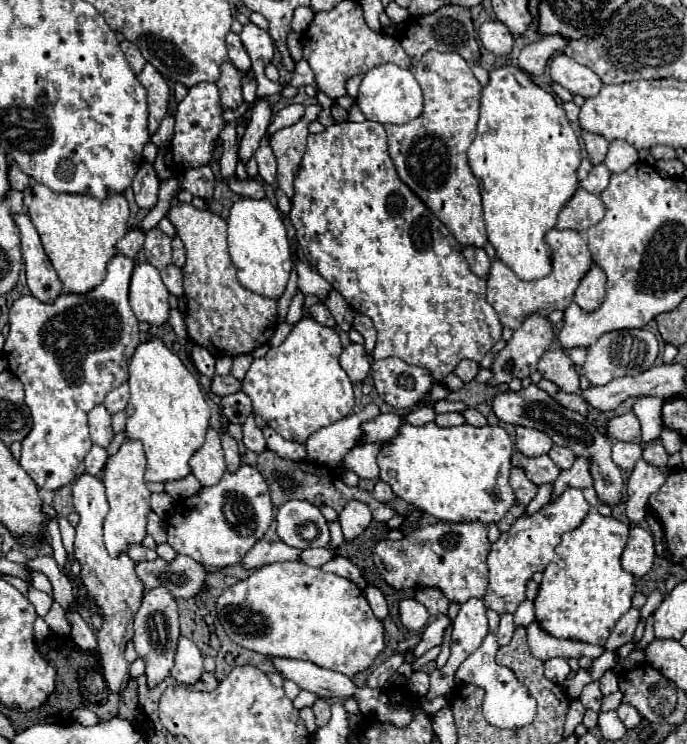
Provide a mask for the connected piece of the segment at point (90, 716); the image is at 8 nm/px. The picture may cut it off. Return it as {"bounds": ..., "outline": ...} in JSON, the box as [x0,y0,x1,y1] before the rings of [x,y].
{"bounds":[74,709,100,727],"outline":[[[76,709],[74,713],[74,719],[80,723],[80,725],[84,725],[84,727],[90,727],[90,725],[98,725],[100,723],[100,717],[94,713],[94,711],[90,711],[90,709]]]}

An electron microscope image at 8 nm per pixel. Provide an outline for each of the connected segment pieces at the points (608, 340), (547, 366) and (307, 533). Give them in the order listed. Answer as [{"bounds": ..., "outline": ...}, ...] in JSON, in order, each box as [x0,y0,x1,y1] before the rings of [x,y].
[{"bounds":[582,329,660,385],"outline":[[[646,329],[610,331],[610,333],[604,333],[592,347],[588,347],[588,357],[586,357],[586,363],[582,365],[582,371],[592,385],[606,385],[616,377],[640,375],[648,371],[654,365],[658,351],[660,351],[658,339],[654,337],[654,333]]]},{"bounds":[538,349,578,393],"outline":[[[550,349],[542,355],[542,361],[538,363],[538,371],[544,379],[550,379],[556,383],[564,393],[576,393],[578,387],[578,373],[574,369],[572,359],[562,349]]]},{"bounds":[276,499,330,549],"outline":[[[300,499],[286,501],[276,513],[278,537],[296,549],[326,547],[330,543],[328,523],[316,505]]]}]

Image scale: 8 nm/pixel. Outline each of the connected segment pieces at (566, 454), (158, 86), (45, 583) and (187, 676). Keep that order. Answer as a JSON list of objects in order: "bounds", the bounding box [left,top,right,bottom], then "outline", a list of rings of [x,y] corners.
[{"bounds":[548,445,576,469],"outline":[[[554,445],[548,455],[550,455],[550,459],[552,459],[560,469],[570,469],[572,463],[574,463],[574,459],[576,459],[576,455],[574,455],[568,447],[558,447],[558,445]]]},{"bounds":[138,63,170,133],"outline":[[[146,63],[144,71],[138,75],[138,81],[148,91],[148,113],[150,113],[150,133],[156,133],[160,121],[164,119],[170,103],[170,87],[166,79],[154,69],[154,65]]]},{"bounds":[30,571,52,591],"outline":[[[30,571],[30,585],[40,589],[40,591],[52,591],[48,577],[44,573],[38,573],[38,571]]]},{"bounds":[172,637,204,683],"outline":[[[180,637],[178,639],[178,649],[176,649],[176,661],[172,667],[172,677],[178,683],[196,683],[200,679],[204,671],[204,657],[198,651],[198,647],[188,639],[188,637]]]}]

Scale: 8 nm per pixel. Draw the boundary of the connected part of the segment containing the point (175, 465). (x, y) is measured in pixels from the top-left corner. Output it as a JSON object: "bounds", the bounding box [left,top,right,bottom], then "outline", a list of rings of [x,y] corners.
{"bounds":[126,337,210,481],"outline":[[[150,337],[148,341],[140,343],[134,351],[134,355],[128,361],[128,385],[130,385],[130,401],[126,407],[126,437],[128,439],[138,439],[144,445],[148,465],[146,465],[146,481],[174,481],[182,479],[190,473],[188,459],[200,449],[204,443],[204,433],[208,429],[210,421],[210,407],[206,403],[206,397],[200,389],[198,377],[188,371],[188,367],[180,361],[180,357],[164,345],[162,339]]]}

